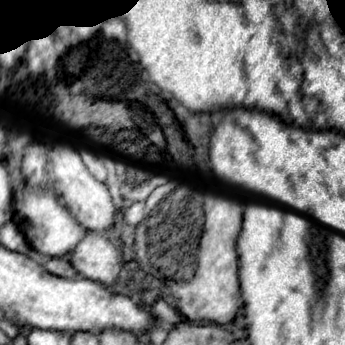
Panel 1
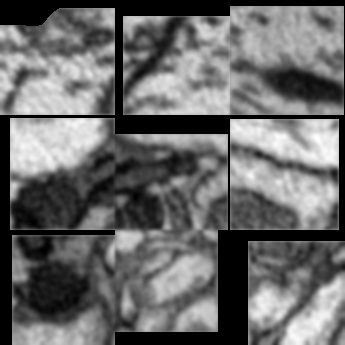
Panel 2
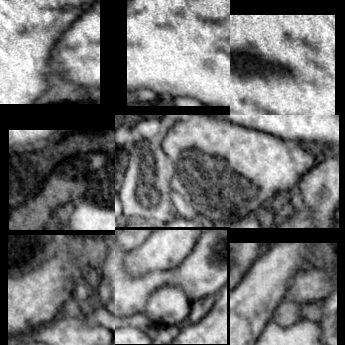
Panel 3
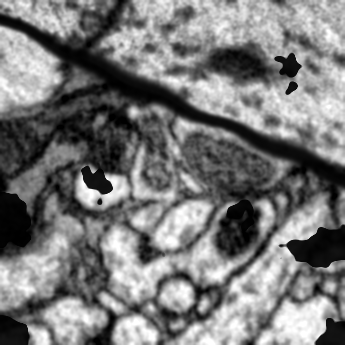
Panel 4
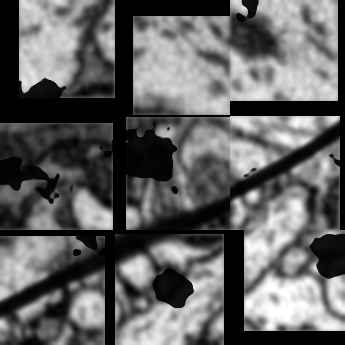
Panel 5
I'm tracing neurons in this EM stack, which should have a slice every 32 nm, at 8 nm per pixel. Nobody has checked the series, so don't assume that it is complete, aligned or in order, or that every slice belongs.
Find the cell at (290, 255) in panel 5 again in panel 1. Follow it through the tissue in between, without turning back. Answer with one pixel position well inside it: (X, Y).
(82, 344)

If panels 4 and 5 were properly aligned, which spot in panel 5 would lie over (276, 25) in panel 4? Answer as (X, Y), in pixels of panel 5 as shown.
(298, 11)

